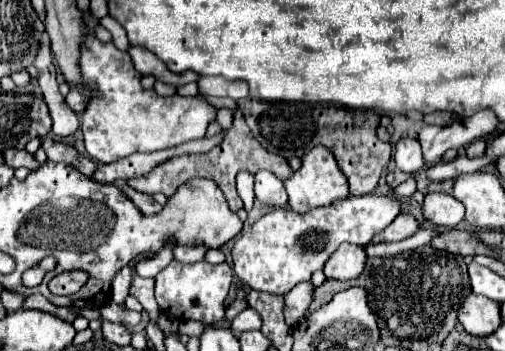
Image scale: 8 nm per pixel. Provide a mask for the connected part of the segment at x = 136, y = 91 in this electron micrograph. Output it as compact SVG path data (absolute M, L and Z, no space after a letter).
M90 31L82 37L80 47L82 53L78 65L84 79L84 89L96 93L82 115L84 147L90 158L108 165L132 153L162 151L206 135L208 123L216 117L216 109L208 105L202 95L160 97L154 89L142 91L142 77L136 73L128 53L116 49L112 41L102 43Z

